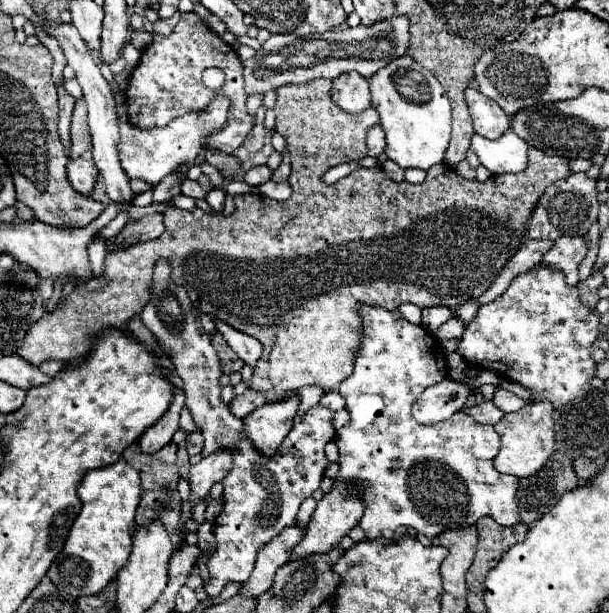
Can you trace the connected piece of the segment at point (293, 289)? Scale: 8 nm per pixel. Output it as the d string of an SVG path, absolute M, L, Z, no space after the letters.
M314 79L310 83L304 85L284 85L278 89L278 99L274 105L276 111L276 131L282 133L288 141L288 153L290 153L290 161L292 161L292 175L288 179L290 187L292 187L292 197L288 201L274 201L270 197L258 195L258 193L248 193L248 195L234 195L234 203L236 209L232 215L222 215L222 213L206 213L202 209L192 209L192 211L182 211L182 209L174 209L168 207L164 211L164 225L166 231L154 239L154 241L146 241L146 243L136 243L128 249L120 249L120 251L110 251L106 253L106 263L104 263L104 277L92 277L88 283L82 283L82 287L74 289L66 301L58 303L58 307L52 313L44 313L44 317L30 327L22 347L18 349L18 355L22 359L26 359L32 365L40 365L46 359L58 359L58 361L74 361L74 359L82 359L84 355L90 353L92 349L92 341L96 337L100 337L100 333L104 329L128 329L128 321L132 317L138 317L144 309L144 305L150 301L150 291L152 291L152 273L154 273L154 265L160 259L166 259L172 267L172 277L170 281L174 281L176 285L184 287L188 291L188 297L192 299L192 305L196 309L196 313L206 313L210 317L216 317L224 323L228 323L230 327L234 327L240 333L246 333L254 339L258 339L264 345L264 353L260 357L260 361L254 367L254 375L252 375L252 389L260 391L268 397L268 401L278 401L282 399L282 395L298 391L304 385L320 385L324 389L336 389L354 369L354 359L360 347L360 341L356 337L356 333L362 333L362 317L360 317L360 303L364 305L382 305L386 309L396 309L402 303L412 303L418 305L420 309L426 307L458 307L458 303L466 303L466 299L478 299L494 281L494 275L498 275L498 271L502 271L502 267L506 265L506 259L510 259L510 255L514 255L514 251L518 251L518 243L524 243L524 229L526 223L530 221L530 215L534 211L534 207L538 205L538 199L542 197L542 193L546 191L548 185L552 185L558 179L568 177L570 171L570 159L566 157L550 157L544 155L542 151L530 147L528 151L528 167L520 173L506 173L506 175L496 175L496 179L488 179L484 183L480 181L468 181L464 177L460 177L450 165L438 163L434 167L428 169L426 181L420 185L412 185L408 181L396 183L390 181L384 173L382 167L360 167L356 171L352 171L348 177L338 179L334 185L326 185L322 181L322 175L330 169L336 167L340 163L350 163L350 161L360 161L368 155L366 149L366 133L370 127L378 125L378 113L374 111L374 107L368 107L366 111L362 111L362 115L350 115L346 111L342 111L338 105L334 105L332 97L330 97L330 89L332 89L332 81L330 79Z

